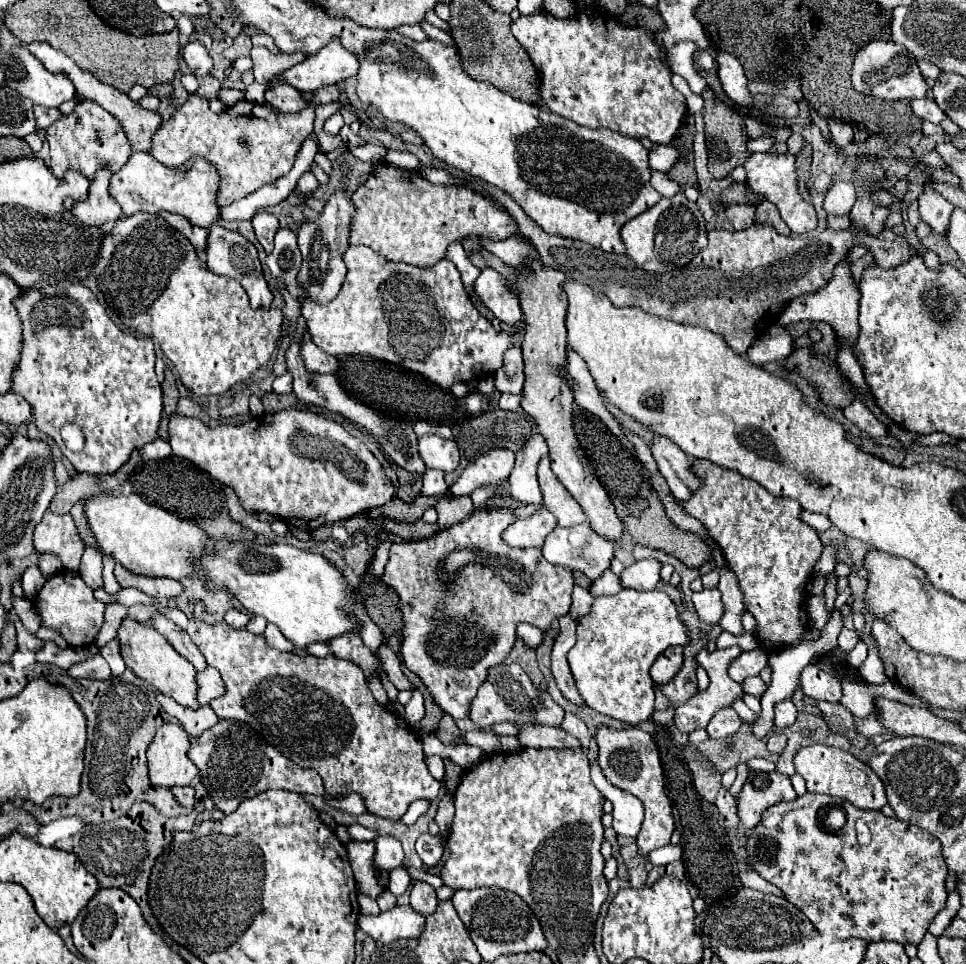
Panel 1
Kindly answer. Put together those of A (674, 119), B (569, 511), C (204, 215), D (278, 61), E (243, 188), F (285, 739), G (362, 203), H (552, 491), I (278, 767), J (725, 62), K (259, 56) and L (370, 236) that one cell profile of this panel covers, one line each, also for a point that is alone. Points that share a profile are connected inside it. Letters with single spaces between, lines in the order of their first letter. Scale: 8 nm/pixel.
A
B H
C
D K
E
F
G L
I
J

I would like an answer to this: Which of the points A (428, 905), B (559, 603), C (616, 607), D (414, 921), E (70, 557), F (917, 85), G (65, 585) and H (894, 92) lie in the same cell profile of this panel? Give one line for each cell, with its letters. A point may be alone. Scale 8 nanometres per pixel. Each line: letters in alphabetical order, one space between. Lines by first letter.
A
B
C
D
E
F H
G

